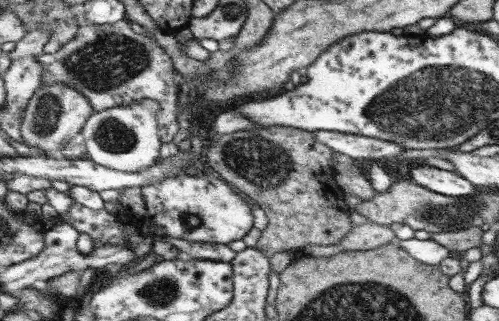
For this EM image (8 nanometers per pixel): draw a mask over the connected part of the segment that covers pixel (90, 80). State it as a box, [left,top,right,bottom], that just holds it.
[38,20,180,144]

